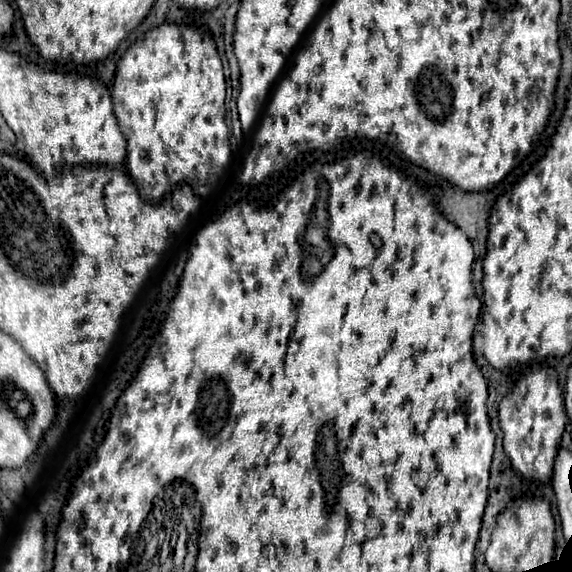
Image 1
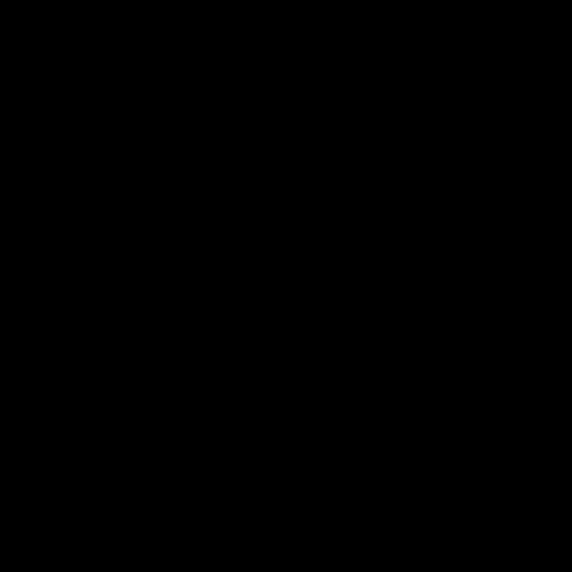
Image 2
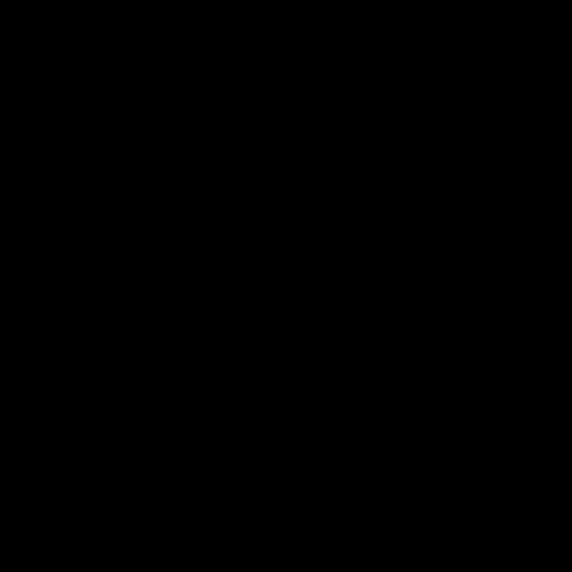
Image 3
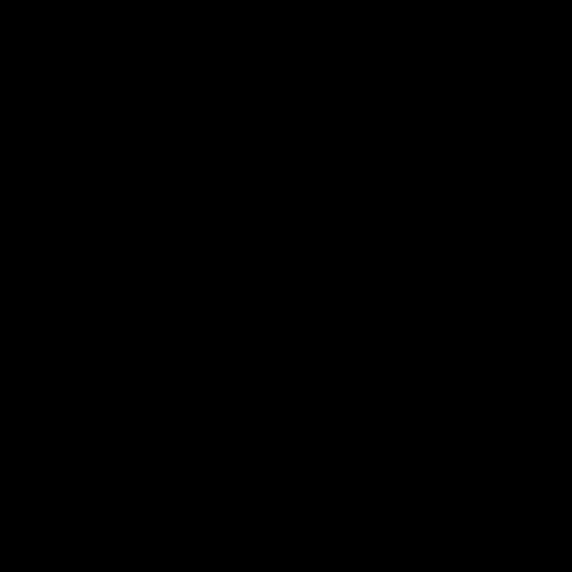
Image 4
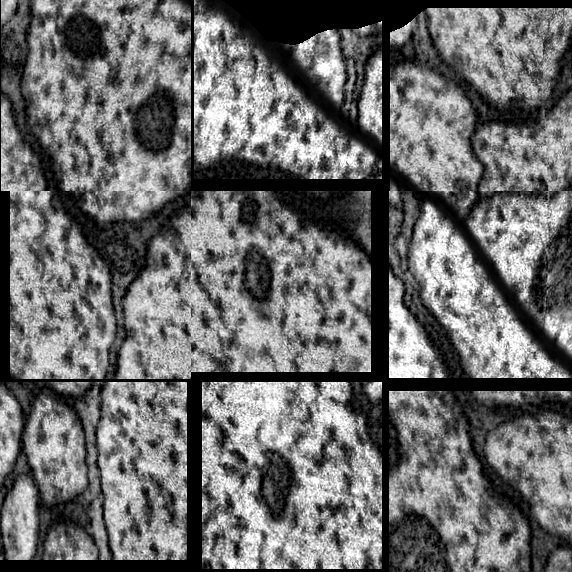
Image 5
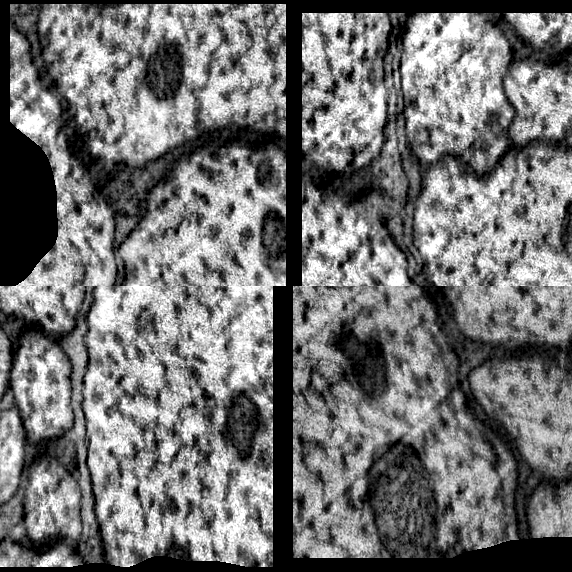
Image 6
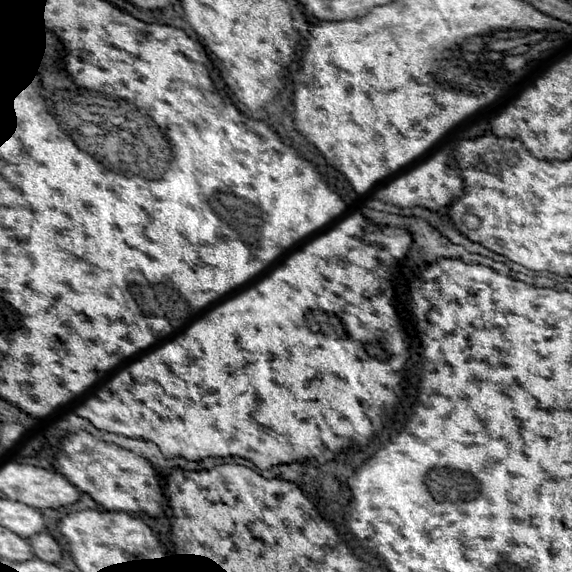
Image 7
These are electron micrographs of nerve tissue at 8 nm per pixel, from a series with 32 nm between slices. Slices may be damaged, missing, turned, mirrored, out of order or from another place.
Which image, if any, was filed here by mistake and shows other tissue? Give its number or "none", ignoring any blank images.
none

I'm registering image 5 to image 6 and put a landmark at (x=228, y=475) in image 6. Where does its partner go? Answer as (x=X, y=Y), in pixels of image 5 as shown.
(x=263, y=533)

